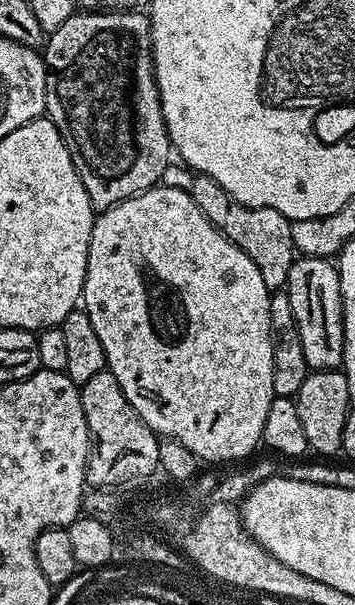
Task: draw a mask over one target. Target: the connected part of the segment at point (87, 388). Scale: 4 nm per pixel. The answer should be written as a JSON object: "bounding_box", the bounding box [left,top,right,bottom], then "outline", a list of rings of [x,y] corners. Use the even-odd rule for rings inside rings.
{"bounding_box":[80,370,159,489],"outline":[[[108,370],[88,378],[80,385],[80,402],[84,410],[86,425],[90,427],[90,460],[86,464],[87,485],[95,489],[114,489],[133,477],[145,475],[150,469],[159,471],[159,435],[151,430],[144,418],[136,414],[132,402],[124,398],[120,382]]]}

